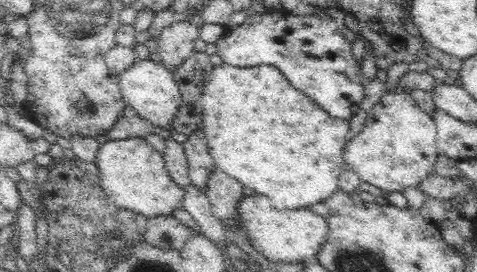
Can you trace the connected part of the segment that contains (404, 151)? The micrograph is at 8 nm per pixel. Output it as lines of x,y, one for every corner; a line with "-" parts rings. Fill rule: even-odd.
403,90
386,92
365,119
363,130
354,135
343,146
343,168
355,172
361,183
375,186
385,192
401,193
405,188
418,186
430,176
435,168
438,156
441,154
436,139
434,120
418,108
416,100

